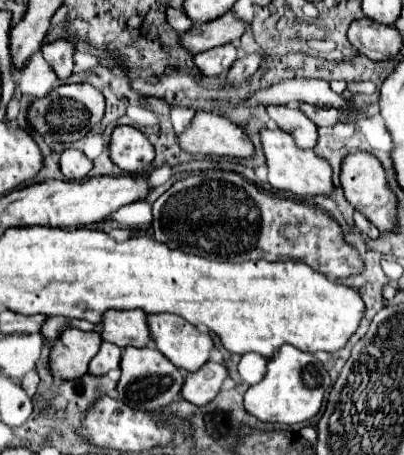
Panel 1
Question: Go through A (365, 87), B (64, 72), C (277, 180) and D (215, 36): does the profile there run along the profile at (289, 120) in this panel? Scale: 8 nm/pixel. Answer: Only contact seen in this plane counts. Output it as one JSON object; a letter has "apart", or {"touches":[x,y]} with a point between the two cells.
{"A":"apart","B":"apart","C":{"touches":[293,137]},"D":"apart"}

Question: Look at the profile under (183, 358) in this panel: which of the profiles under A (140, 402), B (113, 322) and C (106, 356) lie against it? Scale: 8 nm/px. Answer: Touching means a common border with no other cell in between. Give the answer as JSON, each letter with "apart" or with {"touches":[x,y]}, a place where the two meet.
{"A":{"touches":[166,358]},"B":{"touches":[149,331]},"C":"apart"}

